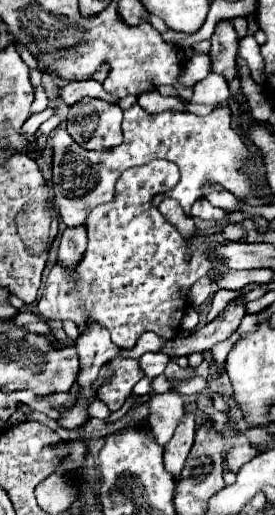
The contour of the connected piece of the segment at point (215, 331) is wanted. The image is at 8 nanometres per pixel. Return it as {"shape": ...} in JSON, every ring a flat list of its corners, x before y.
{"shape":[[236,297,224,307,224,311,212,323,204,325,202,329,192,331,190,337,168,341,162,347,162,351,170,357,190,355,190,353,196,353,196,351,200,351,200,353,208,351,216,343,226,341,238,329,244,315,246,315,246,305,240,305,240,297]]}

